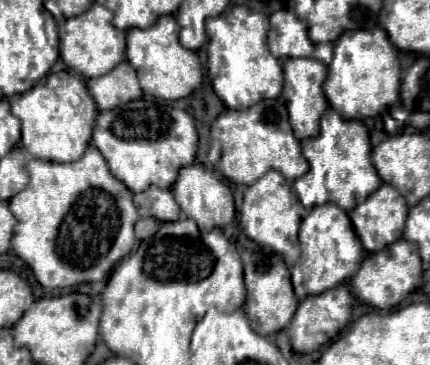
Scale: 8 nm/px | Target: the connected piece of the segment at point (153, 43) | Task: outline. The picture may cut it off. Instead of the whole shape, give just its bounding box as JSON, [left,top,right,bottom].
[127,16,203,100]

